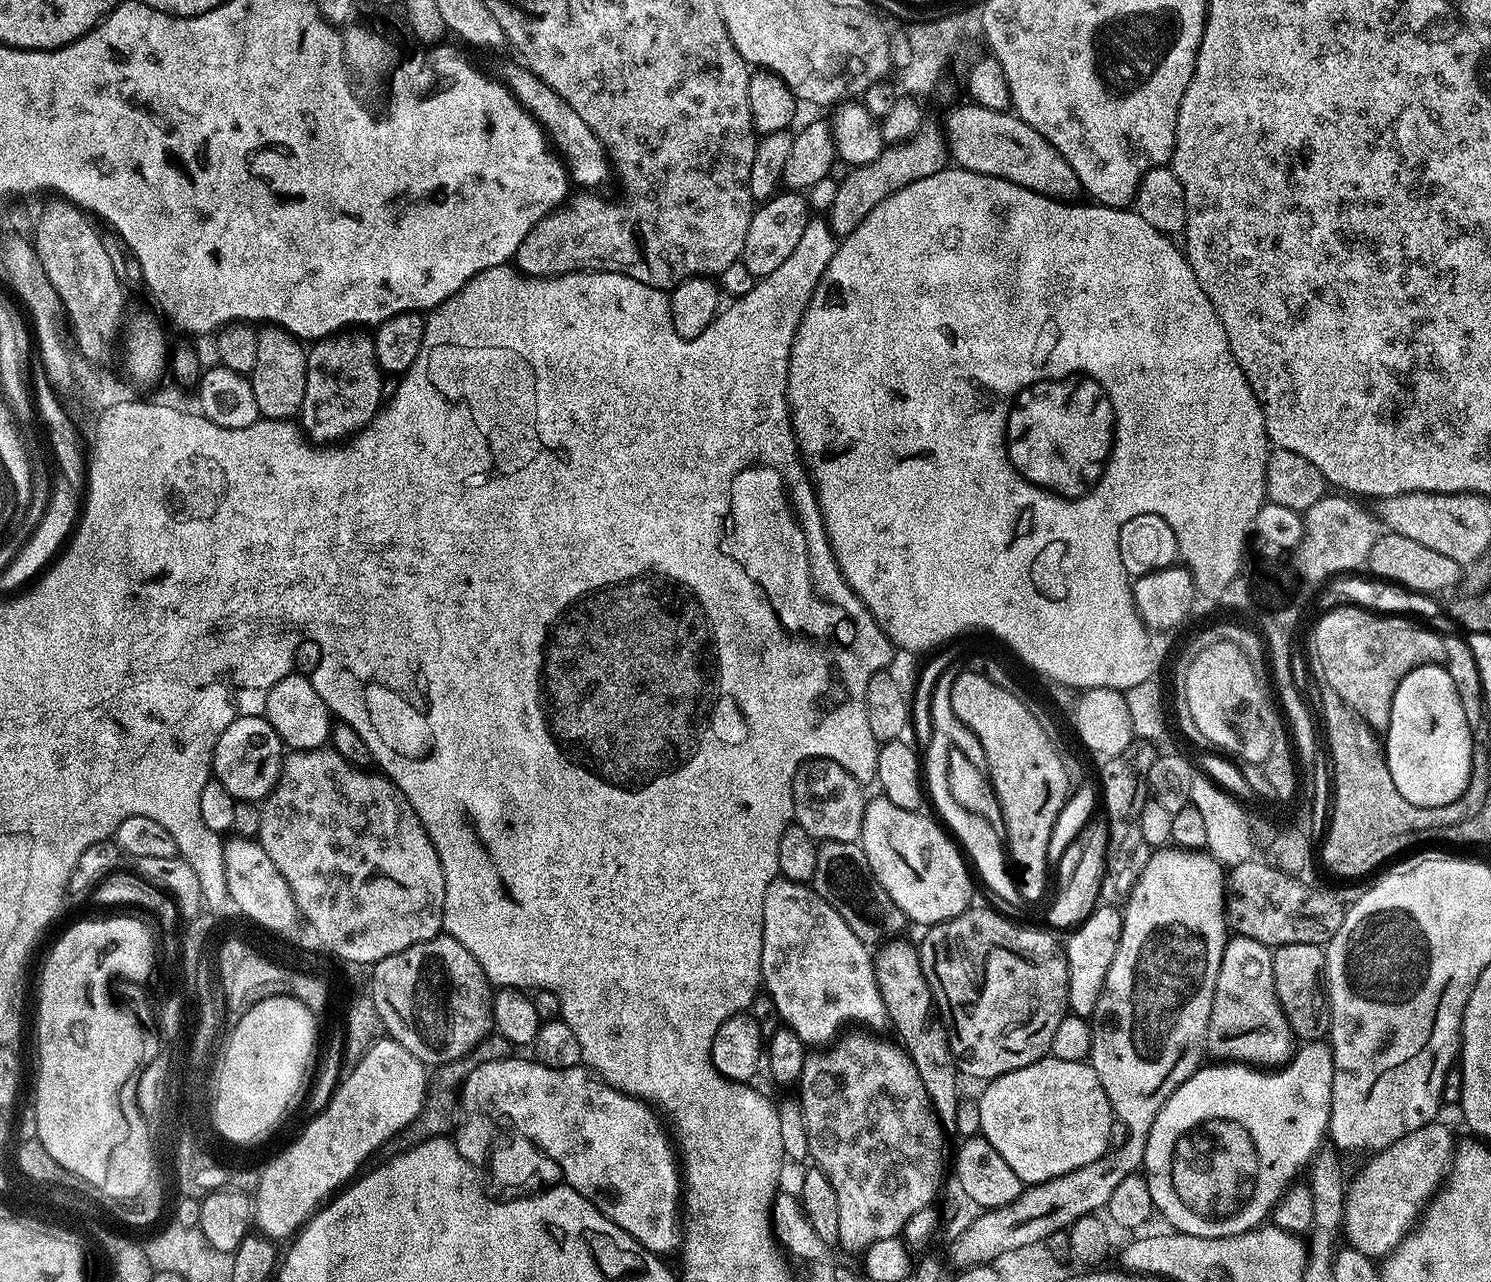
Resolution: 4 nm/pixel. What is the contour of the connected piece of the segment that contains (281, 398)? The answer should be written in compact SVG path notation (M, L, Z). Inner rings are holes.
M264 326L257 331L258 362L250 374L254 399L266 420L292 420L299 413L306 394L308 353L305 345L285 328Z

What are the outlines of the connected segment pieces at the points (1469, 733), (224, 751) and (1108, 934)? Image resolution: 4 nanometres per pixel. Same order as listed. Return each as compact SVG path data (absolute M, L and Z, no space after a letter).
M1420 664L1410 669L1396 683L1390 706L1389 726L1386 733L1386 753L1394 786L1403 798L1415 806L1440 807L1459 800L1471 778L1473 728L1467 724L1458 693L1446 669L1434 664Z
M263 715L243 716L222 730L214 746L212 775L237 802L263 802L280 777L281 763L282 743L270 722Z
M1101 903L1077 928L1071 929L1072 936L1063 945L1064 957L1068 960L1068 1006L1077 1016L1091 1017L1098 1006L1098 998L1102 994L1102 986L1106 982L1106 974L1110 970L1110 962L1114 962L1114 954L1118 950L1118 942L1122 938L1122 922L1124 917L1119 907Z

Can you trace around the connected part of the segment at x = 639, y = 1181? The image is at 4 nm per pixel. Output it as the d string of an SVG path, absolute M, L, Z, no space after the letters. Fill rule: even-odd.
M532 1058L516 1059L478 1064L464 1082L463 1095L483 1098L486 1106L494 1106L498 1111L512 1116L516 1128L540 1140L543 1148L555 1157L563 1183L578 1190L582 1198L586 1198L602 1215L610 1218L610 1222L626 1230L626 1234L630 1234L630 1238L638 1241L648 1252L654 1252L661 1258L667 1257L667 1252L675 1253L682 1244L682 1224L678 1219L678 1205L682 1200L682 1172L669 1137L667 1140L660 1133L657 1113L645 1101L614 1090L583 1066L551 1068L537 1064Z

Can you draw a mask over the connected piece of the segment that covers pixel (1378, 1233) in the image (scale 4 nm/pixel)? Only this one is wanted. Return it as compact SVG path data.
M1433 1122L1422 1126L1379 1149L1373 1155L1376 1157L1353 1180L1350 1180L1344 1197L1342 1236L1343 1239L1344 1237L1348 1239L1345 1241L1351 1247L1357 1248L1362 1254L1371 1258L1383 1258L1400 1244L1417 1223L1422 1209L1432 1199L1452 1167L1454 1139L1452 1140L1451 1130L1440 1123Z

